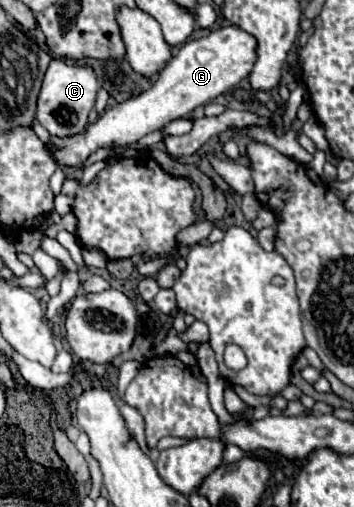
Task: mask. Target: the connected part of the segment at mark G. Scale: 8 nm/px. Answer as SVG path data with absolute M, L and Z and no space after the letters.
M235 25L221 27L209 31L209 35L187 41L161 71L155 85L151 85L145 93L107 109L97 117L97 121L93 121L85 131L77 133L75 137L51 137L47 151L51 153L51 157L55 157L57 165L79 167L97 149L115 151L133 145L147 133L189 115L195 107L207 105L215 97L235 87L241 79L245 79L255 63L255 47L255 37Z

